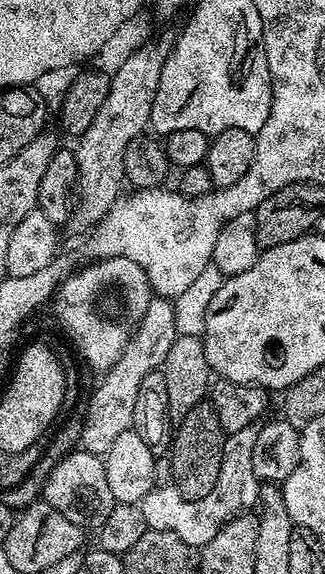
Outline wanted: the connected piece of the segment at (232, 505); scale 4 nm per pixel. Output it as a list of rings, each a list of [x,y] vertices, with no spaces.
[[[259,425],[238,428],[238,432],[227,435],[224,439],[224,459],[222,468],[218,472],[218,484],[210,496],[202,496],[198,500],[186,500],[174,485],[153,486],[146,496],[139,502],[142,516],[146,516],[149,530],[162,529],[174,532],[186,544],[202,548],[214,536],[218,536],[220,529],[232,518],[251,511],[259,503],[260,487],[258,476],[254,476],[254,440],[258,440]]]

